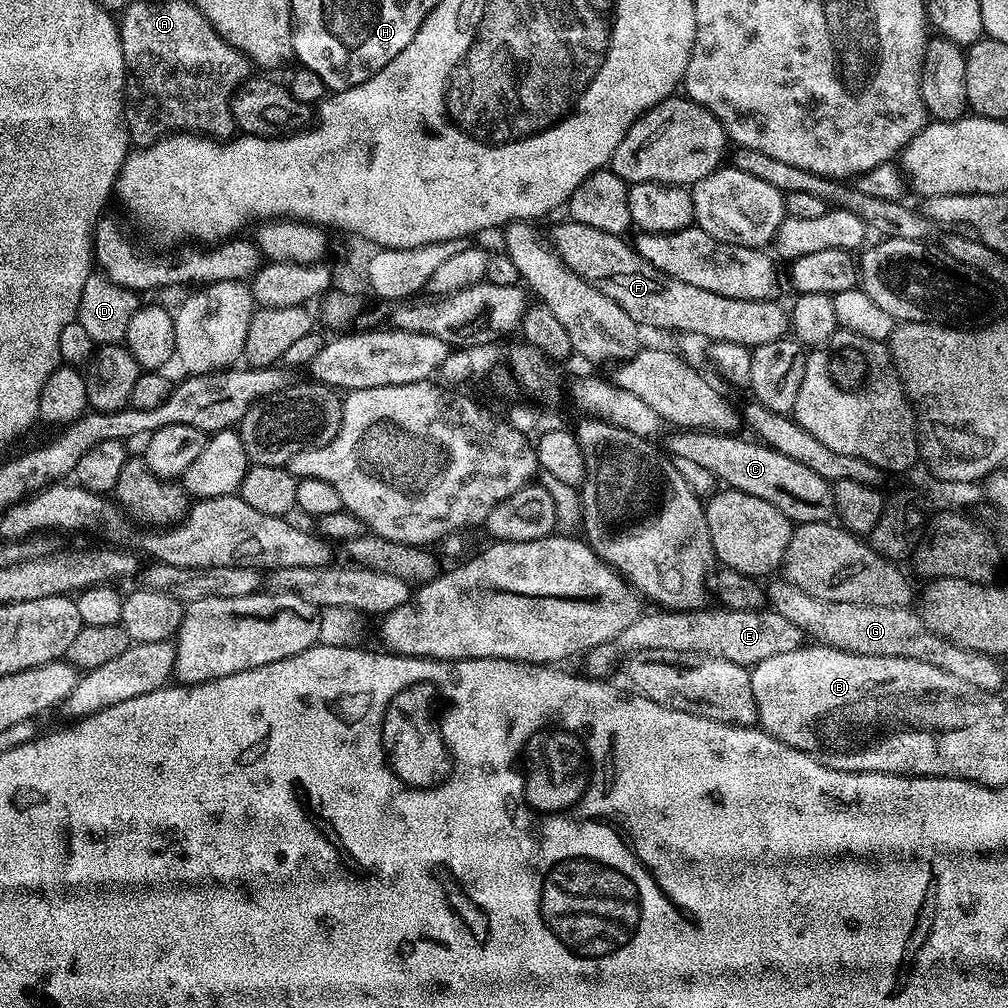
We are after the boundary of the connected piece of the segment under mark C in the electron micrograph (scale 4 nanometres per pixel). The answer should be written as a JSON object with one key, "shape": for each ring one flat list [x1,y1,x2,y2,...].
{"shape":[[684,430,676,435,680,436,672,440,673,457,681,456,686,462,702,466,702,470,710,470,713,481,720,483,721,480,725,489,754,494,754,498,770,502,770,506,782,510,793,525,827,524,836,516,832,484,814,474,810,466,802,466,802,462,794,462,794,458,786,458,786,454,778,454,778,450,755,439,743,440,740,434]]}

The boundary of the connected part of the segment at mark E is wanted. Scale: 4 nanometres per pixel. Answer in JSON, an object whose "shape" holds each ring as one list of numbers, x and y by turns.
{"shape":[[701,606,690,612,677,612,675,610,652,610,649,614,642,614,638,622,627,627,614,643,605,644,602,655,606,659,615,661,616,648,620,654,637,652,638,650,678,650,679,652,696,652,699,656,717,656,726,658,726,662,734,662,738,666,751,669,753,664,766,662,766,658,775,658,777,654,790,654,790,650,805,647,806,633,794,622,782,618,782,614,771,610,730,610,719,606]]}

